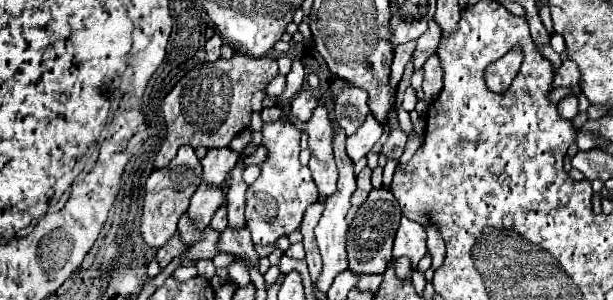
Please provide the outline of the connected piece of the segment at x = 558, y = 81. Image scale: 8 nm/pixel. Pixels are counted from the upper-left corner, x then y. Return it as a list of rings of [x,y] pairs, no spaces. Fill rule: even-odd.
[[[570,59],[563,61],[554,76],[552,87],[553,89],[559,87],[581,88],[581,76],[577,64]]]

